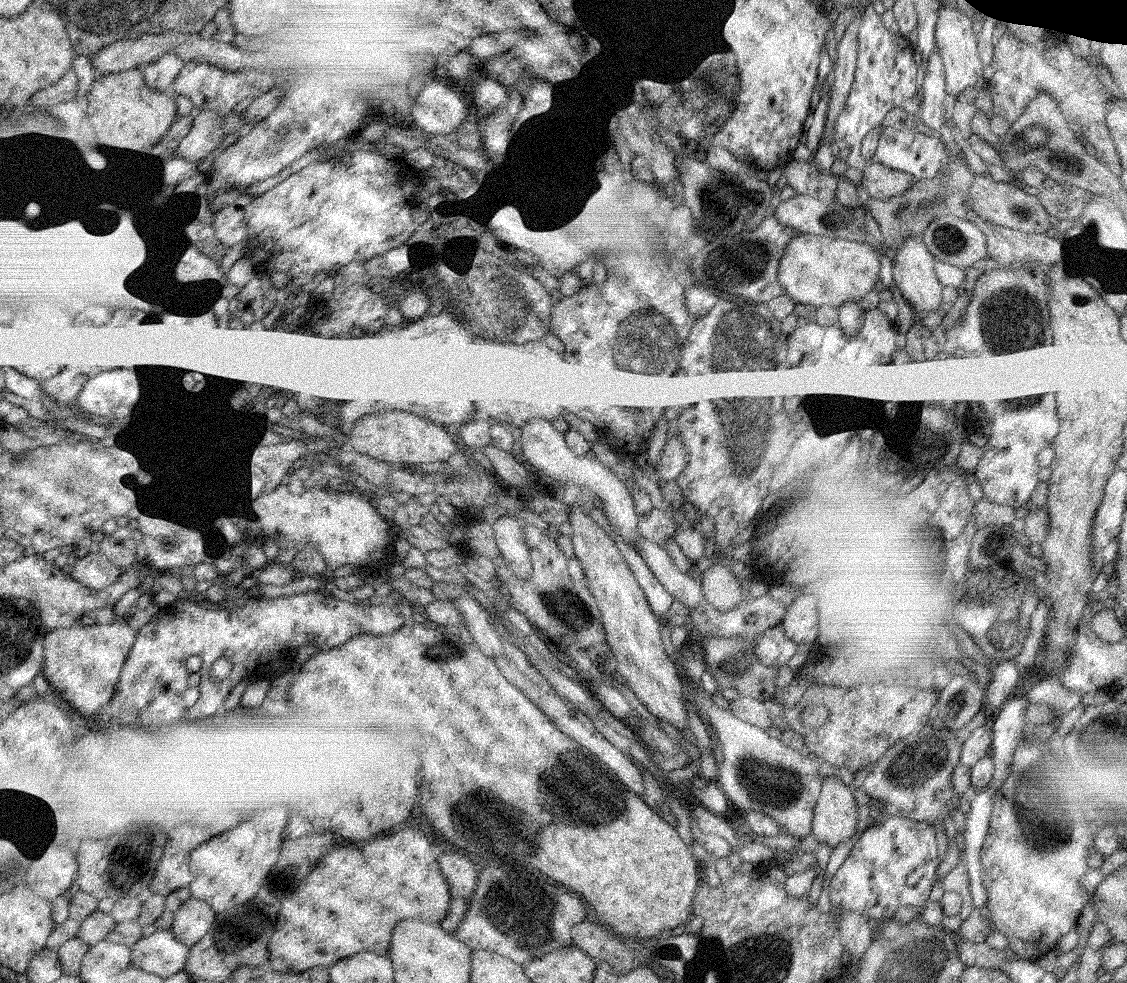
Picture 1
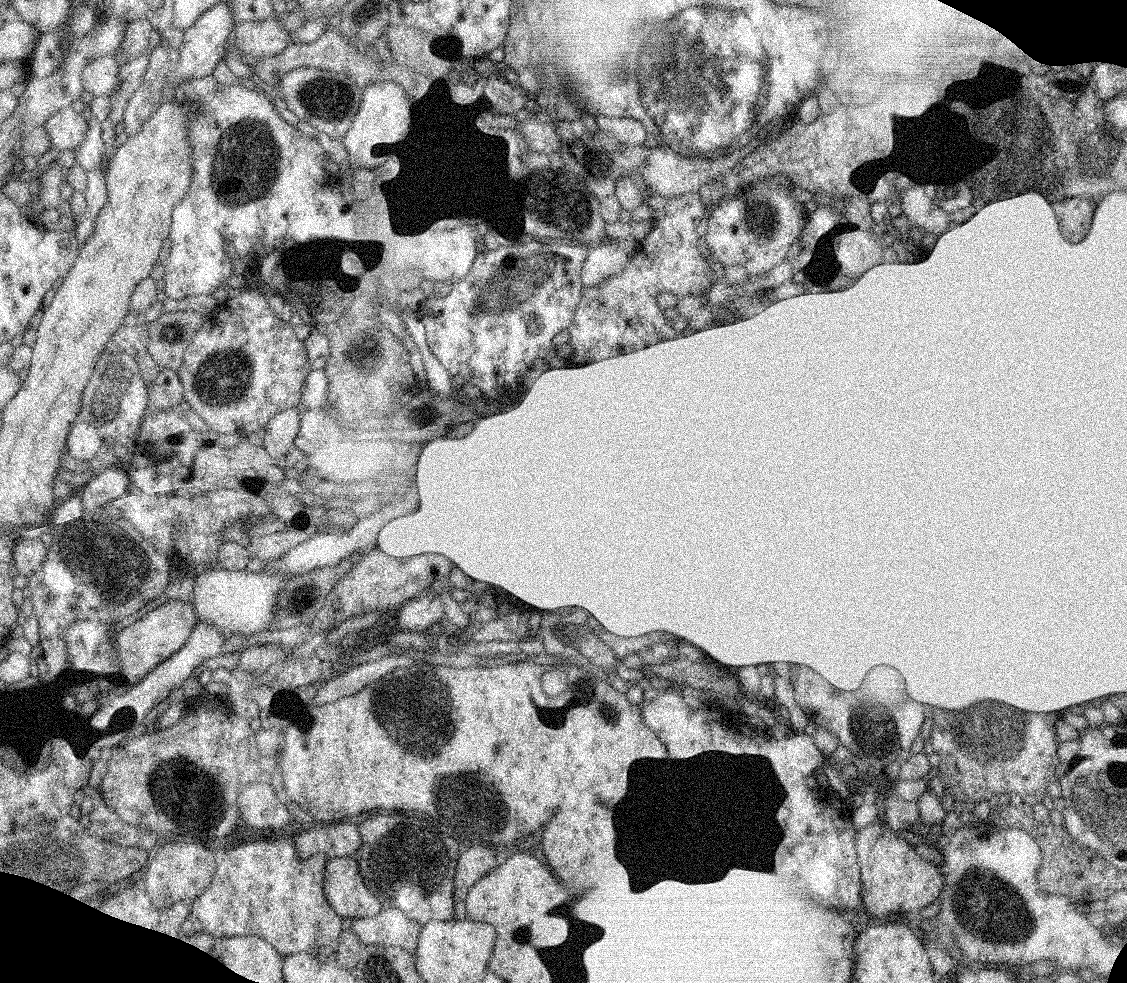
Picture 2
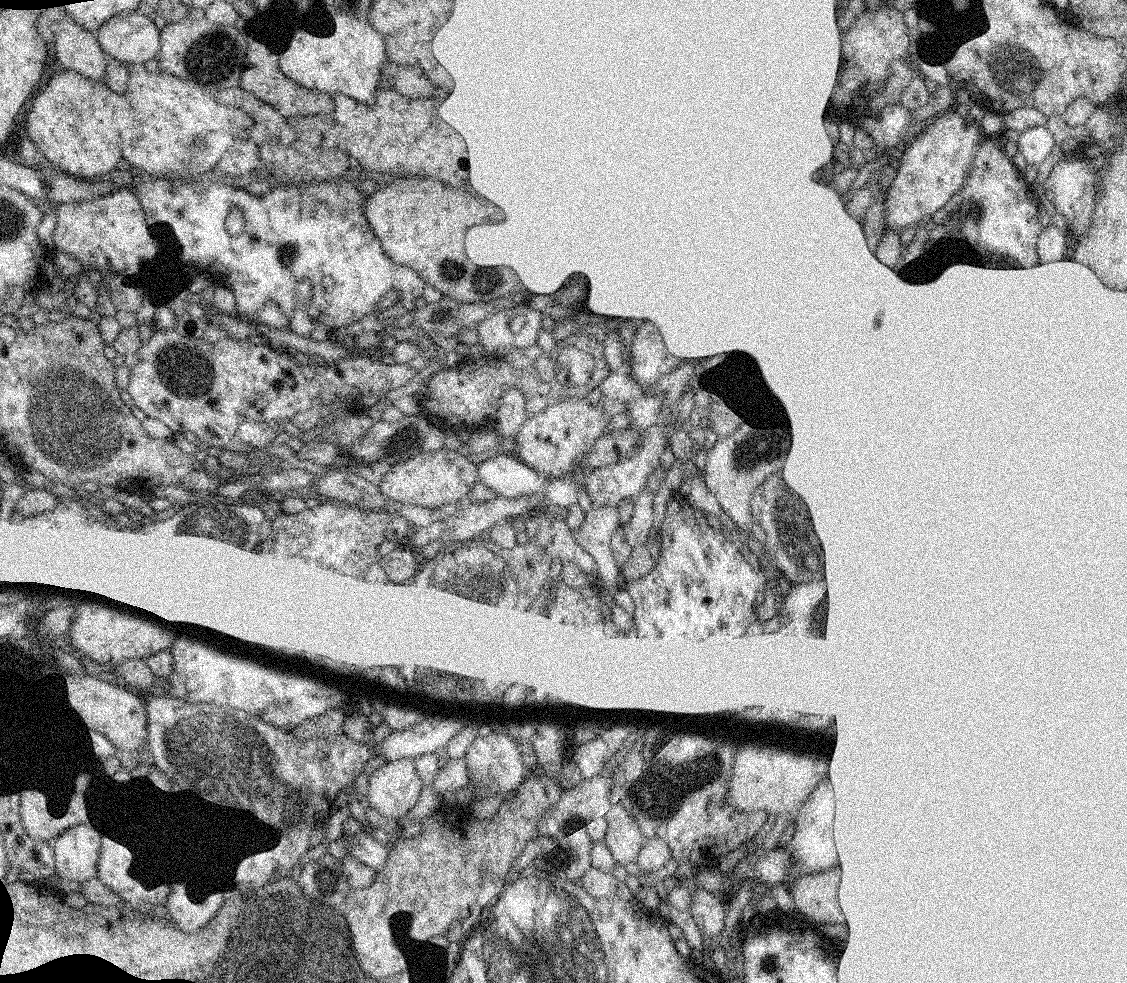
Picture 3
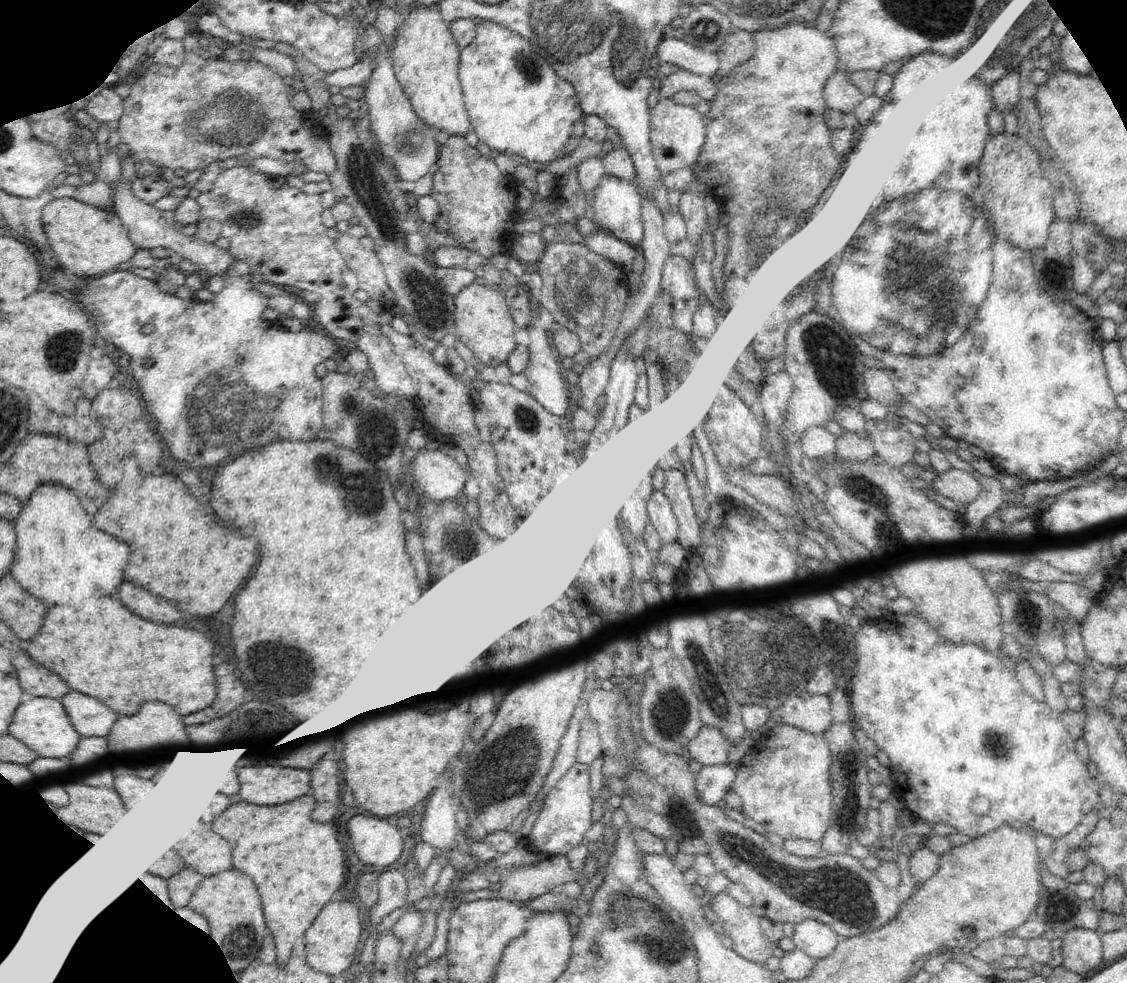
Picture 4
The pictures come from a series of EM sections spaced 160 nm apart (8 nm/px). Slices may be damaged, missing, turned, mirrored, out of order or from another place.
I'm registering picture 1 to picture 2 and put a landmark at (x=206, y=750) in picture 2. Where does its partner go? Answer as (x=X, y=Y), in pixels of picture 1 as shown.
(x=759, y=922)

